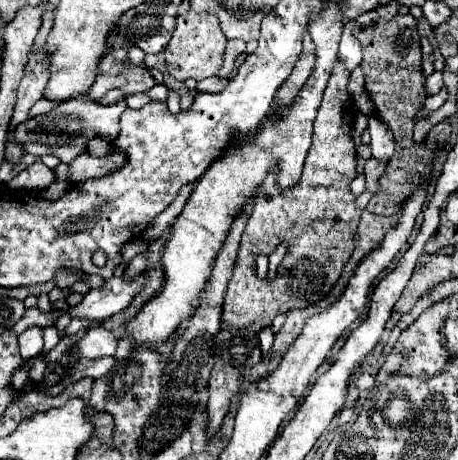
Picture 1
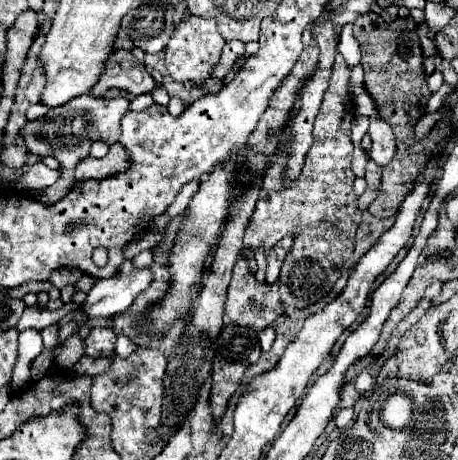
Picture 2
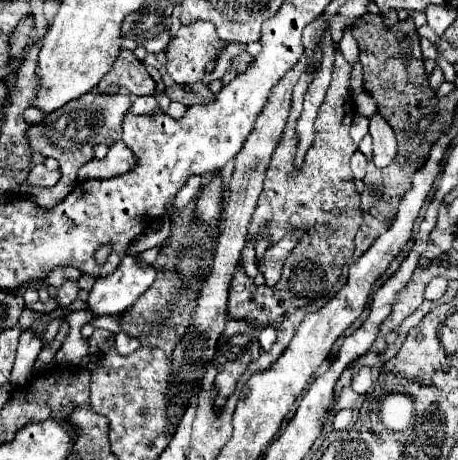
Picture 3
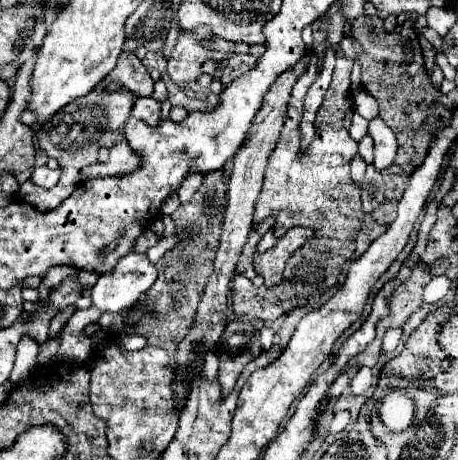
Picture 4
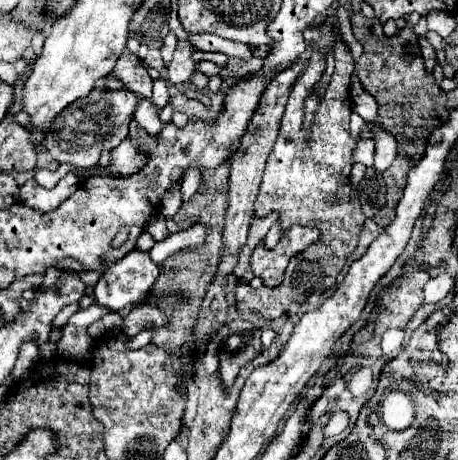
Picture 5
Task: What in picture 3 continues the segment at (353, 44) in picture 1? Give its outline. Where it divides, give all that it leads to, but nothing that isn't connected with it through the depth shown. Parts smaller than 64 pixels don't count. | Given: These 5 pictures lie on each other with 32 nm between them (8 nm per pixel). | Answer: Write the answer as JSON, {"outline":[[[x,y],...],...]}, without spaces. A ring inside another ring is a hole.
{"outline":[[[348,26],[342,34],[342,40],[338,42],[338,50],[342,52],[342,56],[350,62],[350,64],[356,64],[358,58],[360,58],[360,48],[358,48],[358,42],[354,40],[352,36],[352,28]]]}

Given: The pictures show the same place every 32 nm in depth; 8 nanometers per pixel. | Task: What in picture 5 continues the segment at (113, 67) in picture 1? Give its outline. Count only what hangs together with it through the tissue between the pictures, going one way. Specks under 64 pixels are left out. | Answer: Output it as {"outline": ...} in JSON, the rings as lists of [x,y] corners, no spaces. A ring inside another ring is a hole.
{"outline":[[[126,50],[124,56],[120,56],[120,60],[116,62],[116,68],[112,74],[124,84],[124,88],[134,92],[136,96],[140,98],[152,96],[152,78],[136,54]]]}

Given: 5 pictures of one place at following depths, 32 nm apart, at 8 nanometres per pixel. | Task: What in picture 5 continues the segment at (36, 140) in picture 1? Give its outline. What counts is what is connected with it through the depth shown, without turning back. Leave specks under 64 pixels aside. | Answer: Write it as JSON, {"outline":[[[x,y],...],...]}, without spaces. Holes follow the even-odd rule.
{"outline":[[[94,88],[86,98],[72,102],[64,112],[60,112],[50,130],[44,134],[42,146],[60,164],[70,164],[74,168],[90,168],[98,164],[102,150],[116,148],[128,134],[128,122],[138,106],[138,96],[126,88],[108,90]],[[68,172],[64,178],[60,178],[58,184],[50,190],[41,187],[34,179],[28,180],[20,187],[19,200],[22,204],[28,204],[34,210],[40,212],[50,212],[58,208],[72,192],[76,192],[80,184],[80,178]]]}

